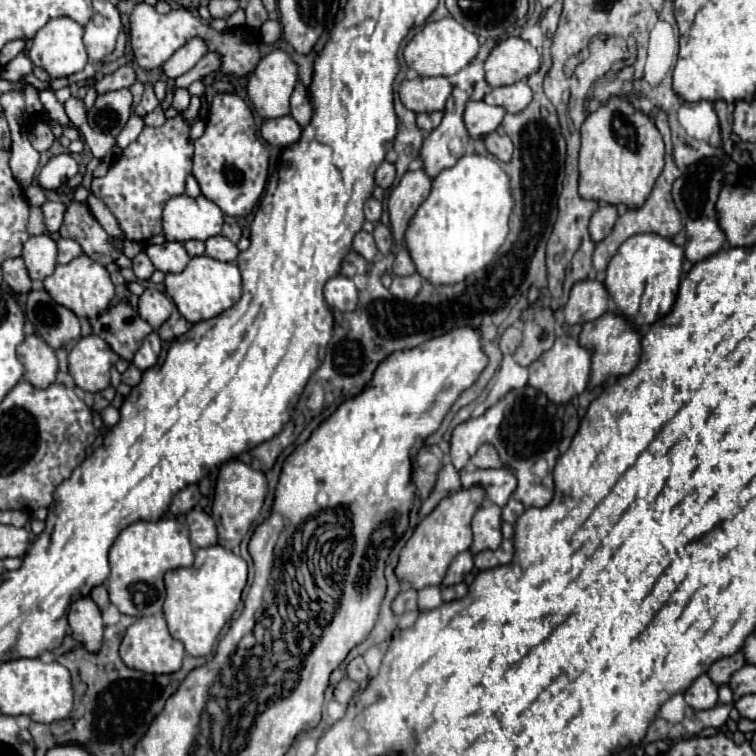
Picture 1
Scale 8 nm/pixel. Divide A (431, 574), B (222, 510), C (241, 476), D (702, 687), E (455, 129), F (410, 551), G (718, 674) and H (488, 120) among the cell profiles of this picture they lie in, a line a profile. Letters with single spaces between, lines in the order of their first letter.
A F
B C
D
E
G
H

